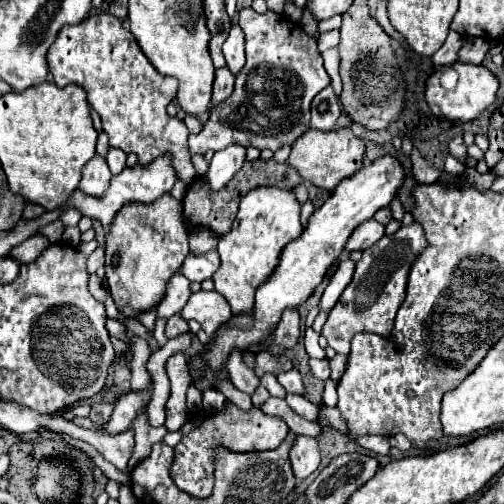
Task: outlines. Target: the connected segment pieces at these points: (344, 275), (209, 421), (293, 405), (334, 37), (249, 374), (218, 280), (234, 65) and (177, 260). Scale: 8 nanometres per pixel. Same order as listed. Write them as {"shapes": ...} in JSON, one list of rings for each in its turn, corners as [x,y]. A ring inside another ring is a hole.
{"shapes":[[[[346,259],[346,261],[342,261],[342,263],[338,265],[338,269],[334,271],[334,275],[332,275],[332,279],[330,279],[324,295],[322,295],[322,301],[320,301],[320,309],[322,309],[324,313],[330,313],[330,311],[332,311],[332,307],[334,307],[336,301],[340,299],[342,291],[344,291],[346,285],[350,283],[352,273],[354,273],[354,263],[352,263],[352,259]]],[[[230,405],[228,411],[222,413],[204,413],[204,423],[192,431],[190,435],[186,435],[176,447],[176,459],[172,463],[170,475],[174,479],[174,483],[194,495],[194,497],[208,497],[212,493],[212,485],[214,485],[214,449],[216,447],[226,447],[230,451],[266,451],[266,449],[276,449],[286,435],[290,433],[290,427],[286,425],[286,421],[282,421],[282,417],[272,417],[266,415],[264,411],[260,411],[258,407],[252,407],[250,411],[242,411],[236,405]]],[[[288,393],[285,396],[285,401],[290,406],[290,408],[301,417],[309,421],[317,421],[319,409],[312,405],[312,403],[310,403],[303,396]]],[[[338,29],[328,31],[328,33],[322,33],[322,35],[318,37],[318,51],[326,51],[326,49],[330,49],[330,47],[336,47],[338,41],[340,41]]],[[[234,353],[234,357],[228,359],[228,367],[226,371],[230,373],[230,381],[234,383],[234,387],[238,387],[240,391],[252,395],[256,391],[256,387],[260,385],[260,379],[256,377],[256,373],[252,369],[248,369],[242,363],[242,353]]],[[[256,187],[242,201],[232,229],[220,237],[220,269],[214,273],[214,289],[226,297],[232,313],[244,313],[254,305],[254,291],[270,277],[270,271],[278,265],[278,257],[284,245],[302,233],[300,201],[294,191],[278,187]]],[[[232,25],[230,35],[222,47],[222,53],[226,57],[228,69],[234,75],[244,67],[244,45],[246,45],[246,37],[242,35],[242,29],[238,25]]],[[[170,193],[150,203],[150,207],[138,207],[138,203],[122,207],[106,237],[106,285],[116,307],[126,317],[156,307],[164,297],[166,283],[182,267],[188,251],[182,203]]]]}

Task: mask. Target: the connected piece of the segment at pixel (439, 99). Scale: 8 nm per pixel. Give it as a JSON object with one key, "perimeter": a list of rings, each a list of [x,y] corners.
{"perimeter":[[[453,63],[440,68],[440,71],[436,71],[428,79],[426,101],[434,111],[434,115],[438,117],[446,117],[450,121],[472,121],[478,119],[496,101],[498,89],[500,89],[500,81],[488,67]]]}

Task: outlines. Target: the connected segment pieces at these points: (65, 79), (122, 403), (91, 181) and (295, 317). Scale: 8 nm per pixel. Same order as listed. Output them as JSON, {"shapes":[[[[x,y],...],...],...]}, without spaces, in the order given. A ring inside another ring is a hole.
{"shapes":[[[[92,15],[84,19],[78,25],[66,25],[60,29],[56,41],[48,49],[48,67],[54,77],[54,83],[58,87],[66,87],[70,83],[82,85],[88,93],[88,103],[96,109],[96,113],[102,117],[102,127],[110,137],[110,145],[118,147],[126,153],[136,153],[138,161],[142,165],[150,163],[162,153],[174,155],[174,169],[178,171],[178,179],[190,185],[196,171],[188,155],[188,127],[178,117],[170,117],[166,113],[166,105],[176,97],[178,79],[174,77],[162,77],[158,71],[154,71],[152,63],[146,59],[146,55],[140,51],[134,35],[124,27],[124,23],[112,15]]],[[[152,383],[142,391],[132,391],[132,393],[122,395],[114,407],[110,421],[104,423],[100,427],[100,431],[106,435],[118,435],[118,433],[128,431],[132,427],[134,419],[146,411],[150,397],[152,397]]],[[[96,153],[90,159],[90,163],[86,163],[86,167],[82,171],[82,181],[80,181],[78,189],[84,191],[86,195],[100,197],[106,191],[110,177],[112,177],[112,173],[110,173],[110,169],[106,165],[106,159]]],[[[284,311],[278,327],[274,329],[274,335],[272,335],[272,341],[274,345],[282,345],[286,349],[286,345],[296,345],[298,343],[298,337],[300,337],[300,315],[298,311]]]]}

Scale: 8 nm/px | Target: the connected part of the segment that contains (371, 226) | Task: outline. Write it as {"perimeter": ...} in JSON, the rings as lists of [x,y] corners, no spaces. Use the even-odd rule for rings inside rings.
{"perimeter":[[[370,219],[366,223],[360,223],[354,233],[350,235],[348,243],[346,243],[346,249],[350,251],[362,251],[370,245],[374,245],[380,237],[384,237],[384,225],[378,223],[376,219]]]}

